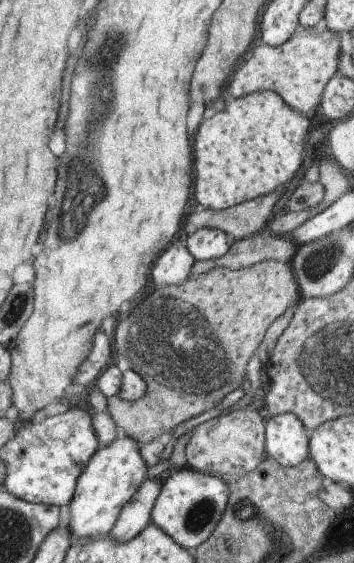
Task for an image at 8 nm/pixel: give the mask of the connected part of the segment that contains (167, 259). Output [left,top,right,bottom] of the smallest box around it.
[149,244,194,286]

